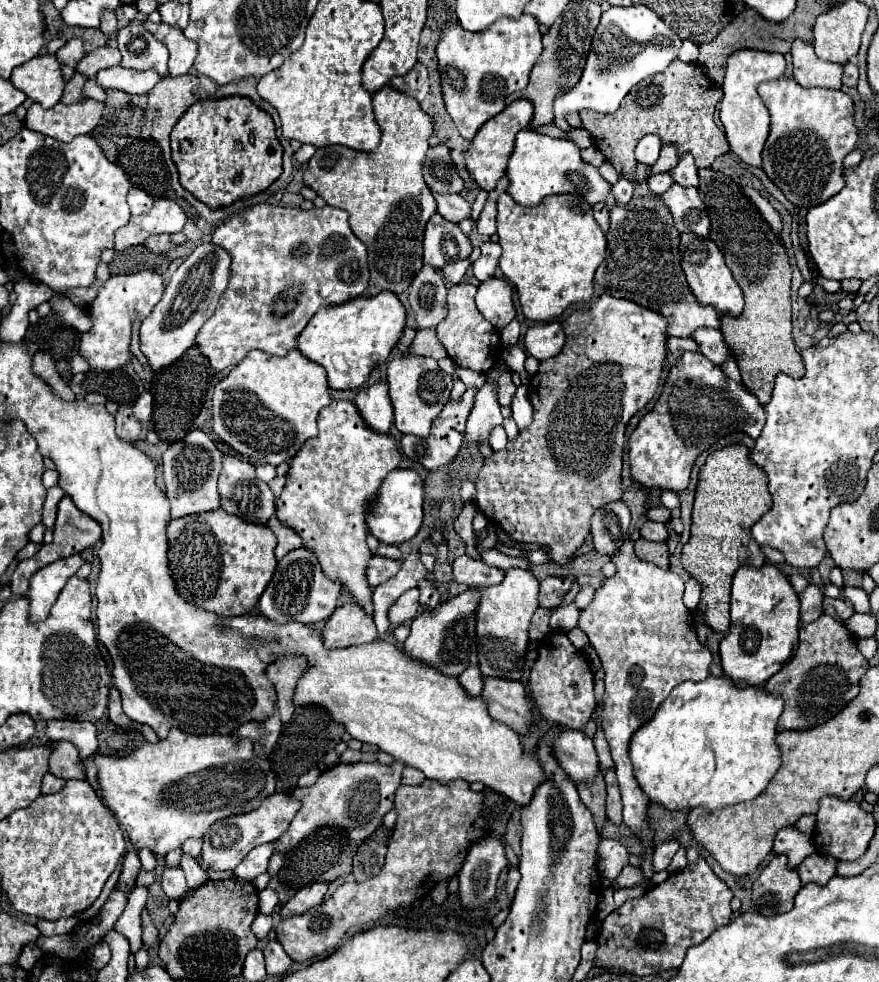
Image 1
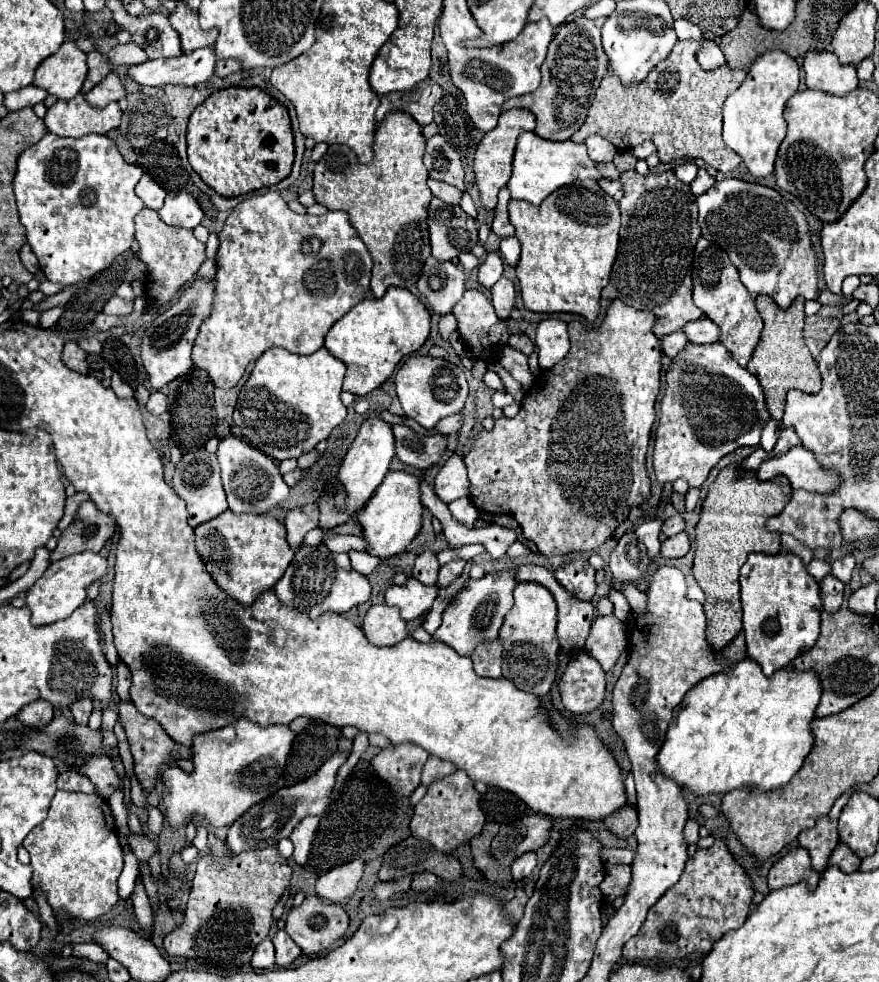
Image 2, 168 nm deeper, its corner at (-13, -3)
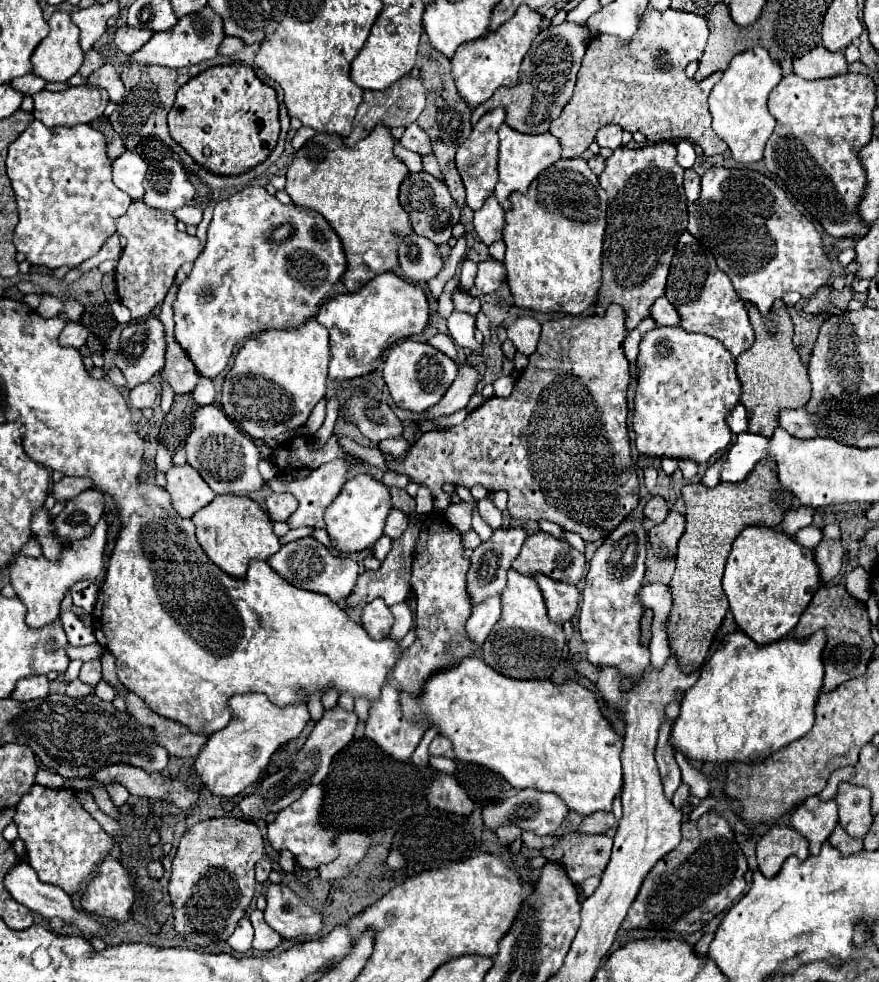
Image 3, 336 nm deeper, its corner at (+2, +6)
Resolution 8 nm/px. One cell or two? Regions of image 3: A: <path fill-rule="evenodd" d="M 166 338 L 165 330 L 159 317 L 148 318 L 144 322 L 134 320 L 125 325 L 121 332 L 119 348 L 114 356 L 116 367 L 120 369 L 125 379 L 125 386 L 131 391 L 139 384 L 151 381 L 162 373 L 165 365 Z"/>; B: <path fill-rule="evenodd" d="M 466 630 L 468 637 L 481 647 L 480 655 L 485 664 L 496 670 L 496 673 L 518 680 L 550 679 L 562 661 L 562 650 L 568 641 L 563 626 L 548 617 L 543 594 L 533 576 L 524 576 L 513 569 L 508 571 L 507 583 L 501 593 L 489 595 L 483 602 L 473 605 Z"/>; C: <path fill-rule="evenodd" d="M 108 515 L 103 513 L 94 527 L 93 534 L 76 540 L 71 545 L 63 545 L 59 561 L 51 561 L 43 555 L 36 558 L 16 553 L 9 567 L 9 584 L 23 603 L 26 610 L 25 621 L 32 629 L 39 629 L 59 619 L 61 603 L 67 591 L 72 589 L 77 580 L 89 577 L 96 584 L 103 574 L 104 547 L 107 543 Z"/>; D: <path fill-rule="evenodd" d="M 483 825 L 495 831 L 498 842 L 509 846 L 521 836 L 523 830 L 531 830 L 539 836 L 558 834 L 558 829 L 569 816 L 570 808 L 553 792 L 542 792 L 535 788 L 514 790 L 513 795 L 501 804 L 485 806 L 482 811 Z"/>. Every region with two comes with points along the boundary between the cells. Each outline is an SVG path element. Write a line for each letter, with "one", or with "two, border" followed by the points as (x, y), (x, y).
A: one
B: two, border (501, 593), (499, 617), (489, 630), (481, 646)
C: one
D: two, border (522, 830), (513, 822), (505, 822), (495, 831)

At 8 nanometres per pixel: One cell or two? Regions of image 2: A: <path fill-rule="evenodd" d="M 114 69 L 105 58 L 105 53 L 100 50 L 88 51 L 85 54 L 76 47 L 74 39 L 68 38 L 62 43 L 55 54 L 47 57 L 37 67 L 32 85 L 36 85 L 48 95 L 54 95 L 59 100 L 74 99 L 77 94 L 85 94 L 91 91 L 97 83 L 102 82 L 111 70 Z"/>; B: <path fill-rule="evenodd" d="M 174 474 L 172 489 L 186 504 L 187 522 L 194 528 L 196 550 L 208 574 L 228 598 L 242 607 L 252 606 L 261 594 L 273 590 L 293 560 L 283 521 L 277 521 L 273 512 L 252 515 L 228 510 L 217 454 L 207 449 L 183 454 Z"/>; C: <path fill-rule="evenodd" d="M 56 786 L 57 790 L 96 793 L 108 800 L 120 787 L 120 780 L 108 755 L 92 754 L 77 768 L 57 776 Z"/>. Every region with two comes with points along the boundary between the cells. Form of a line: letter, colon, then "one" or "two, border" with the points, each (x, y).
A: two, border (86, 54), (85, 64), (87, 71), (80, 93)
B: two, border (227, 511), (221, 512), (194, 528)
C: two, border (77, 768), (94, 787), (96, 792)

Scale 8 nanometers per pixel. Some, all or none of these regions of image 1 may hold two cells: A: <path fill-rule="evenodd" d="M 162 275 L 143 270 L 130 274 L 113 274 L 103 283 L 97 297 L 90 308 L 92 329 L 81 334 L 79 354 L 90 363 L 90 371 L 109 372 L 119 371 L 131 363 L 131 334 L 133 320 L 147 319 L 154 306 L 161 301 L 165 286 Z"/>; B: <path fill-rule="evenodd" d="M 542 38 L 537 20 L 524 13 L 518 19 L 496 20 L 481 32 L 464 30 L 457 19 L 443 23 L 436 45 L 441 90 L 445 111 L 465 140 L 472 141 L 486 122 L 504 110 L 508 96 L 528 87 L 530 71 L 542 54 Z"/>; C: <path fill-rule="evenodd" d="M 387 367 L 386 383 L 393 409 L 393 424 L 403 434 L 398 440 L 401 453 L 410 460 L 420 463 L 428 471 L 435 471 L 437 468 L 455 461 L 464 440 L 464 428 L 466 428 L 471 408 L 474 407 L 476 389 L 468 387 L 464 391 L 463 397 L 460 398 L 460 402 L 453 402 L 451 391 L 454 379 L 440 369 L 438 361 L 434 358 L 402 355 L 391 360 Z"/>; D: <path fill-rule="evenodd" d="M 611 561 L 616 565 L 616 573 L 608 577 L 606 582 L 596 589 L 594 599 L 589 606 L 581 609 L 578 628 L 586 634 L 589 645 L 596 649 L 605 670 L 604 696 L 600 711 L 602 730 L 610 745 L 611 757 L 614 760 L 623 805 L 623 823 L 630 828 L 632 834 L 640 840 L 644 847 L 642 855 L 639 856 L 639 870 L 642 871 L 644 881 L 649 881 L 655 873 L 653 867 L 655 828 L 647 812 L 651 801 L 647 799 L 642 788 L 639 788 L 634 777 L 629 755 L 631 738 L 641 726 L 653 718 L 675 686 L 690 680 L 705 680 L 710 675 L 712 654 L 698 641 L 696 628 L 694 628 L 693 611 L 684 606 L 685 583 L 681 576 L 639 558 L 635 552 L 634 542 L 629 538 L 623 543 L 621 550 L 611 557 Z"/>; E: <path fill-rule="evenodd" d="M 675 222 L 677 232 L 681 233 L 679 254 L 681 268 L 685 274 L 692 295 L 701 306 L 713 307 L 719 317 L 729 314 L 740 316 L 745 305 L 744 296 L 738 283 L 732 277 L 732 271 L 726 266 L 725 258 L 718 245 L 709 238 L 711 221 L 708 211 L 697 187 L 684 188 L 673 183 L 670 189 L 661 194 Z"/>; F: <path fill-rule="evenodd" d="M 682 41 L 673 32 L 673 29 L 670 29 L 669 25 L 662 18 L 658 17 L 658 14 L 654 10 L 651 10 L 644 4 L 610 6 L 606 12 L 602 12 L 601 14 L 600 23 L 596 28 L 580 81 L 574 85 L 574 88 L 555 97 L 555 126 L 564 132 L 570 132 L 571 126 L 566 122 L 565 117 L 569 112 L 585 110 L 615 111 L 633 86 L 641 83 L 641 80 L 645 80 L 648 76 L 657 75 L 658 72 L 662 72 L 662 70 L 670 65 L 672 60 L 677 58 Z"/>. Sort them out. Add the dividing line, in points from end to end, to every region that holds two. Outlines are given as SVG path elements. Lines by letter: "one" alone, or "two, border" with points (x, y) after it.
A: one
B: one
C: two, border (451, 400), (432, 420), (429, 433), (426, 436), (403, 435)
D: one
E: two, border (681, 233), (691, 231), (694, 234), (708, 237)
F: one

